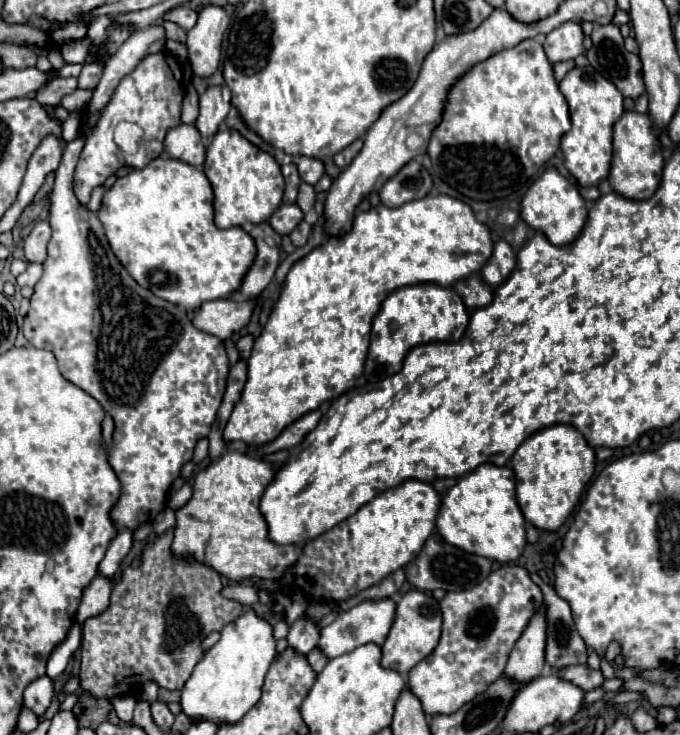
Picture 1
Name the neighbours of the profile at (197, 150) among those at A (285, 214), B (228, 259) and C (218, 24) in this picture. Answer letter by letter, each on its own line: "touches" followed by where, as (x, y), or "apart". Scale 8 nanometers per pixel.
A: apart
B: touches (185, 162)
C: apart

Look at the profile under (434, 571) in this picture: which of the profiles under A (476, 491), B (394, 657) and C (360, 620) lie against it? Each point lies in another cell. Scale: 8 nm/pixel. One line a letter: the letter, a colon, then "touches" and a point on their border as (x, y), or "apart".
A: touches (464, 550)
B: touches (422, 590)
C: apart

